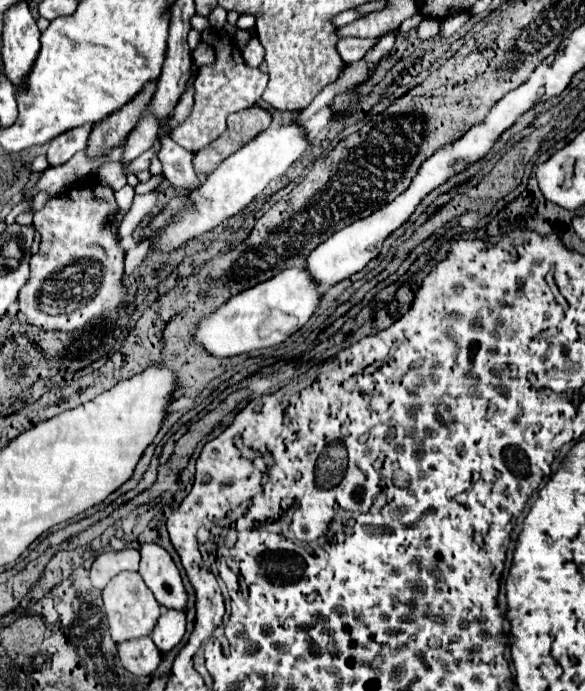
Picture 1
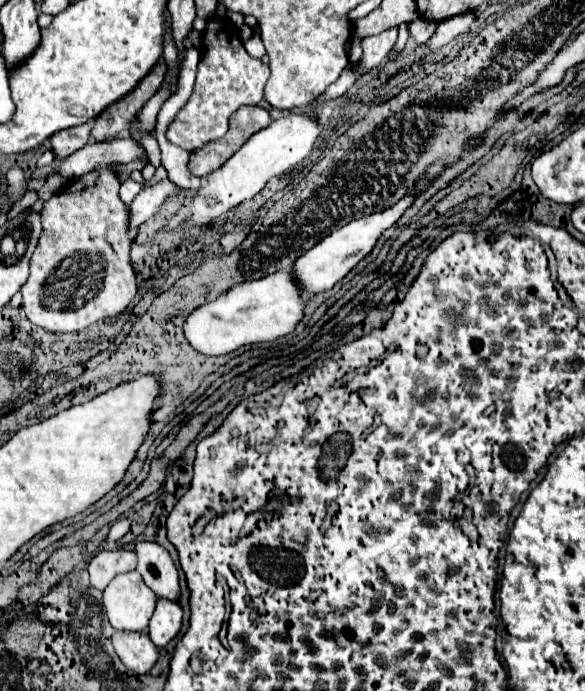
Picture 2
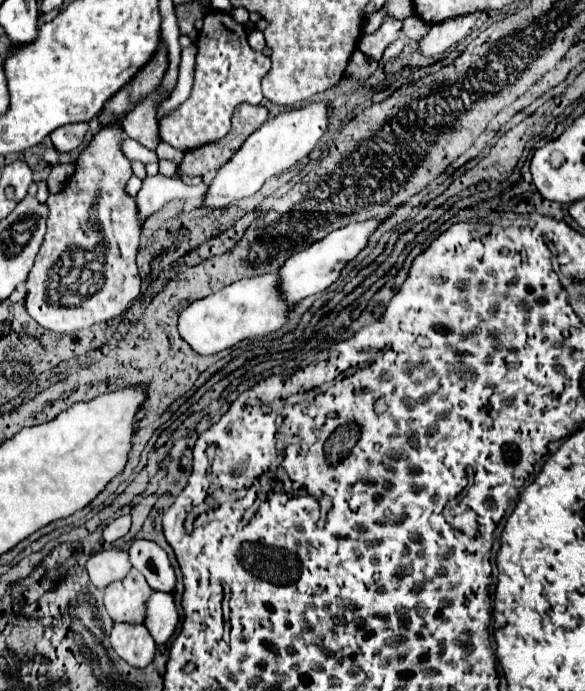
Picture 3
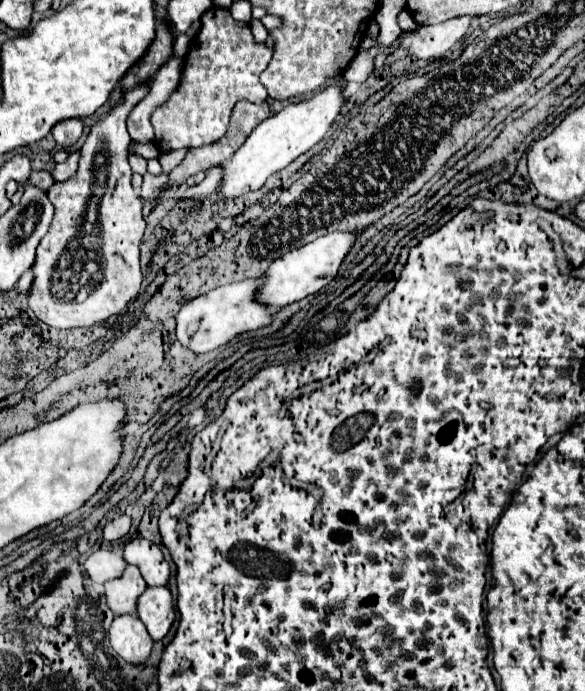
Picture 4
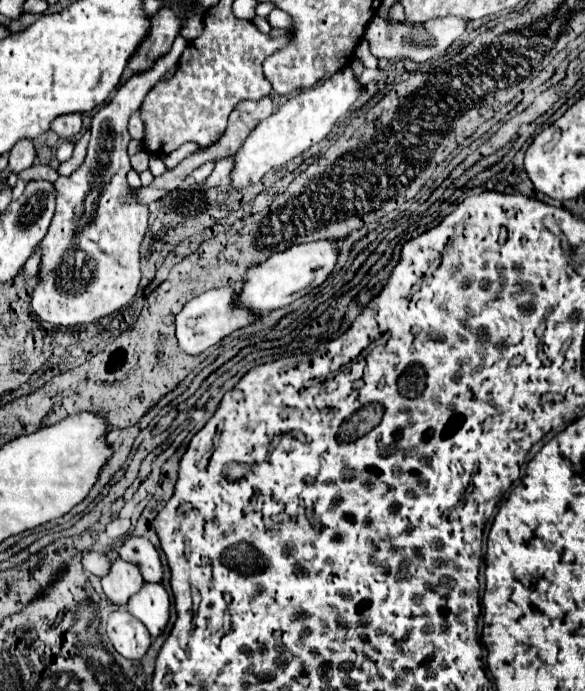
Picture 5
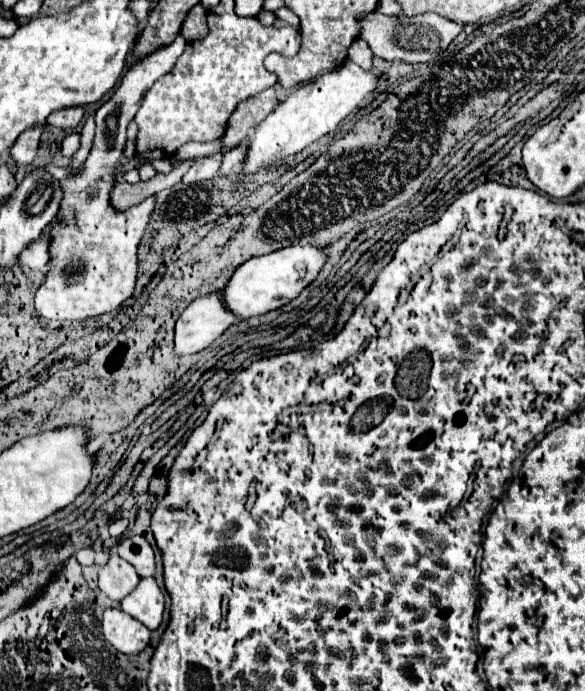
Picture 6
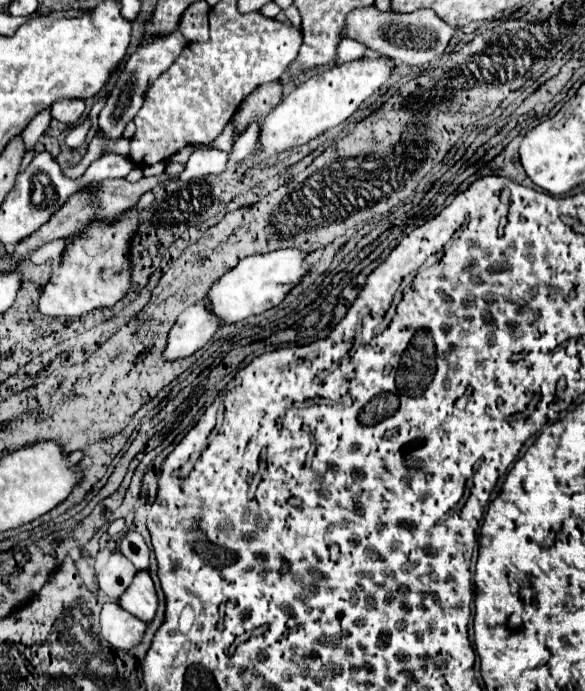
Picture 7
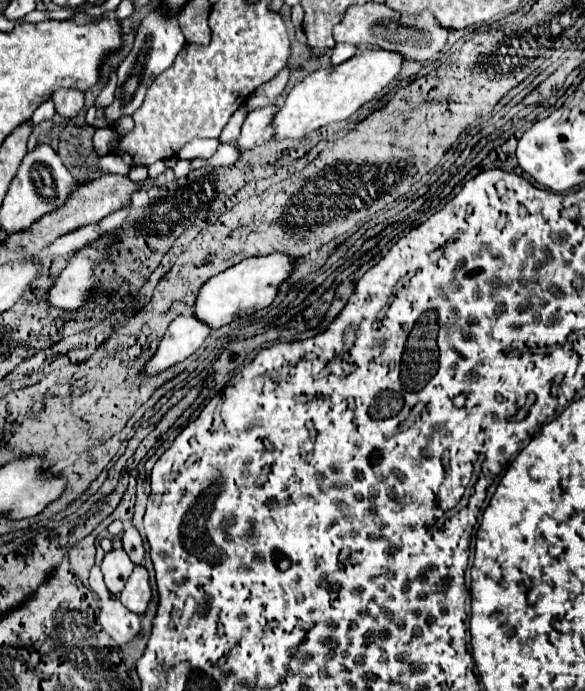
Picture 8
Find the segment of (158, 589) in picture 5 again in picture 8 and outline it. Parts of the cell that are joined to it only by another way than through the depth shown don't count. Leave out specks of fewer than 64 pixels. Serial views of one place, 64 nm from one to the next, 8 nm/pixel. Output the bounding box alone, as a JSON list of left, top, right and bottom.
[120,564,152,614]

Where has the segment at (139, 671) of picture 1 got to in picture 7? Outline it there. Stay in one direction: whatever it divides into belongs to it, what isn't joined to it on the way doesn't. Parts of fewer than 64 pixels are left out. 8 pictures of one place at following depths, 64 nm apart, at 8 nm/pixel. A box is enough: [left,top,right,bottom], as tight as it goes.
[100,602,146,650]

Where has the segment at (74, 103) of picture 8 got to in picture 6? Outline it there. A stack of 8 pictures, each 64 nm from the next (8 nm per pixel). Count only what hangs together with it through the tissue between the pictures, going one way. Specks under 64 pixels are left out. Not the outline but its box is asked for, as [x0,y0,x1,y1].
[48,106,84,130]

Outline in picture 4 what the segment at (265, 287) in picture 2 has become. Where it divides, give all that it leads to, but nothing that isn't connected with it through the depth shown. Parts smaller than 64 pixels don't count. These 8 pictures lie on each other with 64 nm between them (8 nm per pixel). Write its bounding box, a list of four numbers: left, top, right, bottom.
[176,280,272,354]

